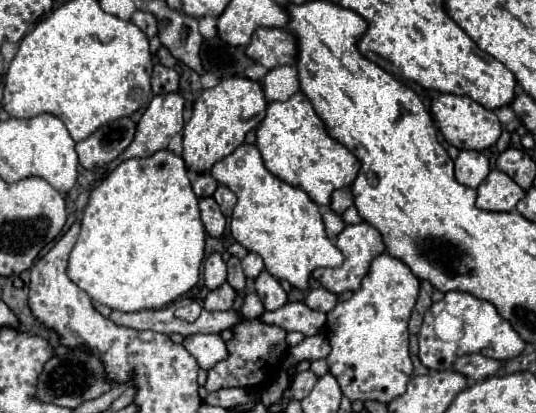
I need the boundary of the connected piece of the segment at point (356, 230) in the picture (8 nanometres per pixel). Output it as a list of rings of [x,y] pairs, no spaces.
[[[367,222],[355,224],[355,226],[345,226],[345,230],[335,238],[335,246],[337,250],[341,250],[341,254],[345,256],[345,262],[339,268],[317,268],[313,270],[313,278],[329,292],[333,294],[343,294],[347,290],[357,290],[361,286],[361,278],[367,274],[369,264],[375,256],[379,256],[381,252],[385,252],[385,244],[383,238],[379,234],[377,228],[373,228]]]

